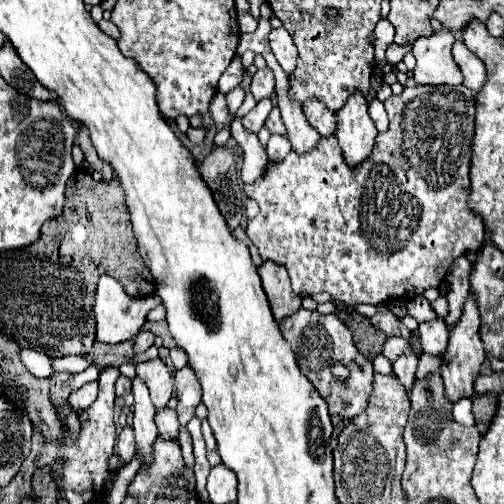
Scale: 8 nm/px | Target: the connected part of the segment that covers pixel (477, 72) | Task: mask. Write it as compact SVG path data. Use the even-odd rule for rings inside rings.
M456 40L456 46L452 48L452 54L456 56L456 62L460 64L460 70L464 74L464 86L472 88L472 92L480 92L486 84L486 66L480 62L478 56L474 56L462 40Z

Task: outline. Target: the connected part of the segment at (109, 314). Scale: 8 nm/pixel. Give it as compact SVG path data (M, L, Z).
M102 274L96 286L94 294L94 318L96 318L96 340L106 342L106 344L118 344L124 340L134 338L142 324L146 322L148 310L160 304L160 298L156 294L146 296L146 298L132 298L124 292L124 288L108 274Z

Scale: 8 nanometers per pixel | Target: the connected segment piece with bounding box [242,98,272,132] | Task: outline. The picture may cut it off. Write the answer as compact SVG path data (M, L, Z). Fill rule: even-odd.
M266 98L266 100L260 100L256 106L254 106L254 110L250 110L246 116L244 116L244 128L248 130L248 132L258 132L262 126L264 126L264 120L268 118L268 114L270 114L270 110L272 110L272 102Z

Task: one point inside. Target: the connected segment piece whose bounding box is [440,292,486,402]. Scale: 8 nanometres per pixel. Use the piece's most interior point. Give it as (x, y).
(465, 354)

